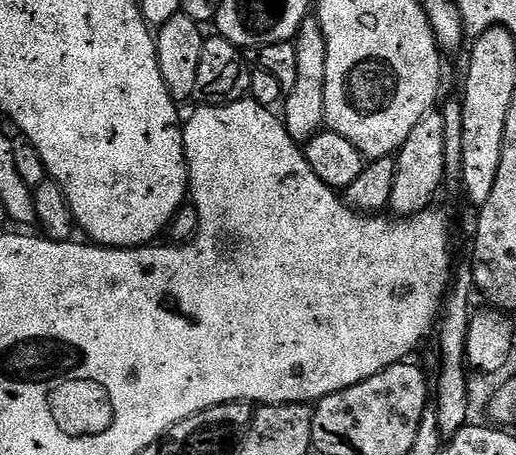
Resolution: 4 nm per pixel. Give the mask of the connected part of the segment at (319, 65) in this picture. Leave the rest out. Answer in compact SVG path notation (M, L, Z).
M317 17L305 19L298 34L292 40L296 49L296 85L285 92L280 107L280 118L286 124L286 131L299 145L305 145L313 135L323 130L326 123L324 85L328 77L328 45L324 41L322 25Z

